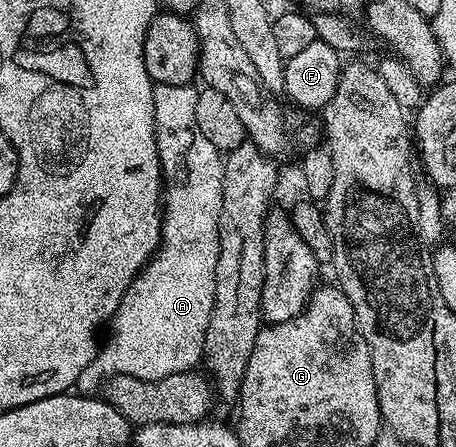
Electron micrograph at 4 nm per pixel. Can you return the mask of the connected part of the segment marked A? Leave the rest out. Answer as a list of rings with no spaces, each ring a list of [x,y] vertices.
[[[154,83],[153,85],[153,116],[155,117],[155,133],[153,136],[157,138],[157,152],[159,153],[159,161],[161,162],[161,174],[163,176],[163,214],[161,216],[161,245],[157,248],[157,254],[146,263],[144,269],[133,278],[133,283],[125,291],[123,301],[119,305],[117,312],[113,314],[111,326],[108,328],[109,336],[104,336],[103,342],[100,344],[97,356],[89,362],[87,369],[83,369],[83,373],[77,378],[76,386],[78,388],[85,387],[88,383],[93,383],[96,379],[104,380],[111,375],[130,375],[131,377],[139,377],[140,379],[162,379],[168,375],[175,373],[183,373],[184,371],[192,371],[202,362],[205,354],[205,330],[209,324],[209,318],[213,312],[213,302],[215,301],[215,269],[219,265],[219,249],[221,248],[221,238],[219,237],[219,213],[223,209],[223,181],[225,180],[225,165],[223,162],[222,152],[215,149],[215,145],[211,145],[211,141],[207,141],[207,137],[203,137],[203,129],[199,129],[199,121],[195,121],[195,105],[197,104],[198,88],[193,85],[163,85],[162,83]]]

